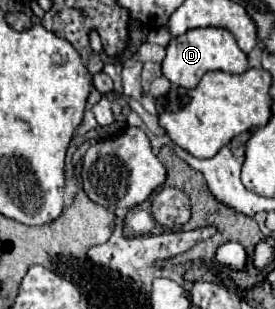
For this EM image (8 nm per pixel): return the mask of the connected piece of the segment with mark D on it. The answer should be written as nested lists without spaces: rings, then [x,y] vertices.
[[[205,27],[191,29],[179,37],[173,37],[167,45],[167,57],[163,59],[163,75],[179,87],[193,89],[207,71],[227,71],[227,73],[245,73],[247,55],[237,47],[235,37],[227,29]]]

